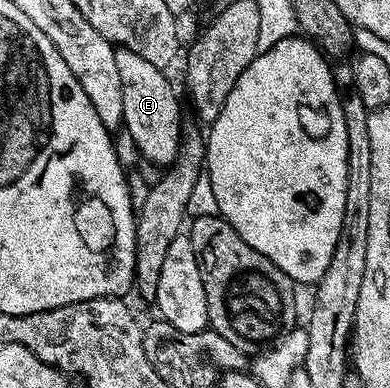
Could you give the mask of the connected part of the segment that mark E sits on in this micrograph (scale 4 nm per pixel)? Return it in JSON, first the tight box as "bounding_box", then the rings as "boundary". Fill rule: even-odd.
{"bounding_box":[117,49,182,168],"boundary":[[[117,49],[118,76],[122,80],[122,108],[124,109],[123,129],[128,129],[130,137],[136,141],[140,154],[157,162],[161,168],[167,167],[176,159],[179,152],[182,119],[180,120],[180,102],[168,83],[161,67],[142,60],[138,52]]]}

